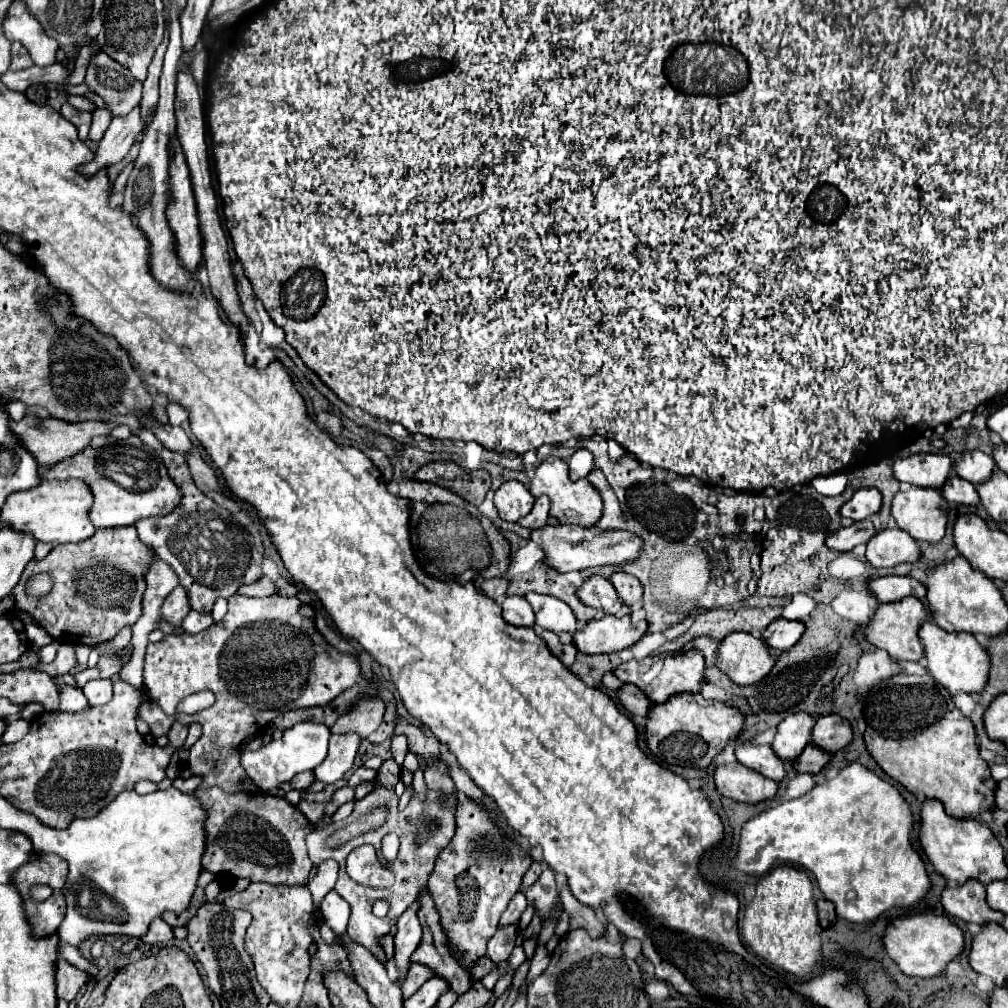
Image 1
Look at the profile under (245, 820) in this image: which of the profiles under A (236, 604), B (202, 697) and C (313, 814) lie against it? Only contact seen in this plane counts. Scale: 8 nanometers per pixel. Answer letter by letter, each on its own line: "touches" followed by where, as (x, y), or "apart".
A: touches (226, 791)
B: apart
C: touches (304, 815)

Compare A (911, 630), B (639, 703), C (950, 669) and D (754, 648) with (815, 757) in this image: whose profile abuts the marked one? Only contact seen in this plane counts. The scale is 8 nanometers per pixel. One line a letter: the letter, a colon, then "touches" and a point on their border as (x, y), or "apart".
A: apart
B: apart
C: apart
D: apart

